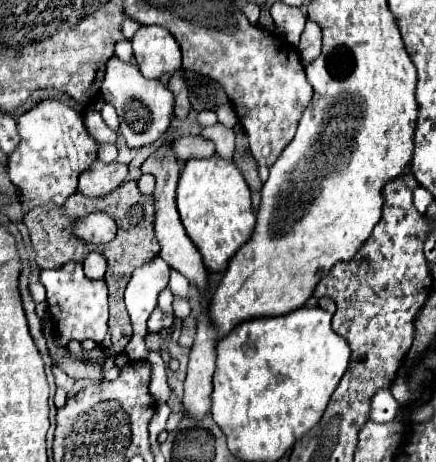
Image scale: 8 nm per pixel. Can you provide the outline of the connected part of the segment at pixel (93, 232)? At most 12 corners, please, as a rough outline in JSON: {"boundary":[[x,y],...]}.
{"boundary":[[111,217],[77,221],[75,235],[89,243],[109,243],[115,237]]}

